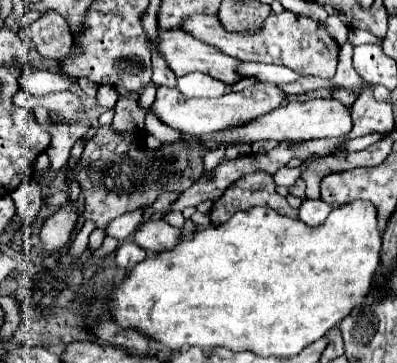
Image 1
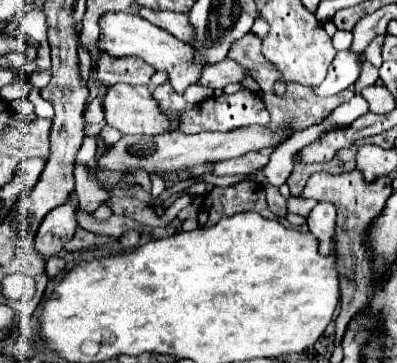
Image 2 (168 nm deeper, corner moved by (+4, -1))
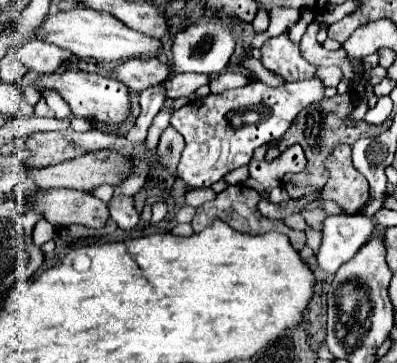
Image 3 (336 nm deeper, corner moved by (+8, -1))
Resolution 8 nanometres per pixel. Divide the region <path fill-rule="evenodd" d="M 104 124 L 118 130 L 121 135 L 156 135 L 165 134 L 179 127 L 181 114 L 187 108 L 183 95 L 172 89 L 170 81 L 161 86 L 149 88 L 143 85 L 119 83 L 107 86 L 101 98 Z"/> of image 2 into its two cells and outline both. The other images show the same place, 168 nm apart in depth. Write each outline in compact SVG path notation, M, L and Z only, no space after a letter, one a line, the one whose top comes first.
M170 81L162 83L161 86L152 88L153 98L158 103L160 110L164 111L170 119L177 119L177 116L184 113L187 102L183 95L178 94L172 89Z
M119 83L107 86L104 97L101 98L104 124L118 130L121 135L156 135L165 134L179 127L181 115L173 120L164 111L160 110L153 98L152 90L143 85Z

